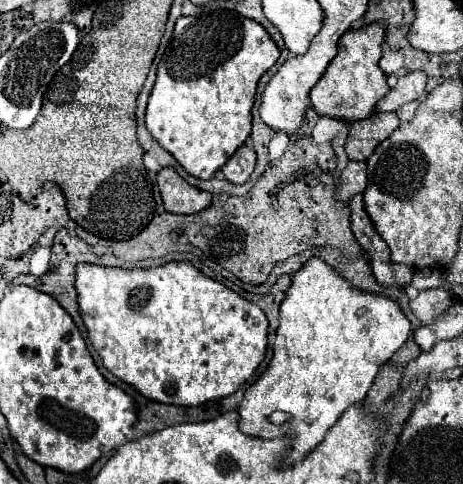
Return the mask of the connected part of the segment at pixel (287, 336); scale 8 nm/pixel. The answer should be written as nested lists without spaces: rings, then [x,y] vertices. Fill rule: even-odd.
[[[311,256],[295,274],[279,308],[279,328],[273,342],[273,358],[267,370],[245,390],[239,406],[239,428],[243,434],[257,438],[293,438],[289,464],[313,450],[337,422],[347,406],[361,402],[373,384],[381,364],[385,364],[401,344],[409,338],[411,322],[403,314],[397,300],[373,296],[353,288],[345,276],[331,268],[323,258]]]

